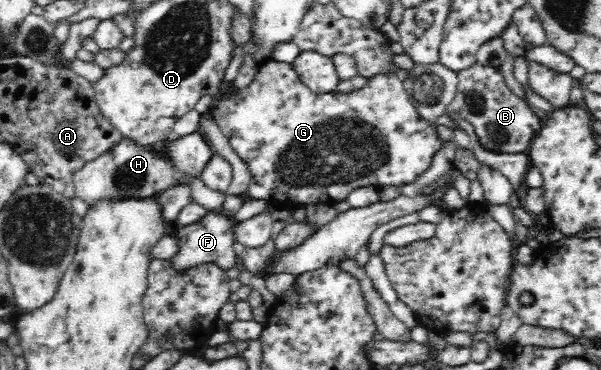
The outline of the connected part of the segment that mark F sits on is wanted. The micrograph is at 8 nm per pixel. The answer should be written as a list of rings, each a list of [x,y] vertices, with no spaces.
[[[209,211],[199,222],[178,226],[174,232],[174,238],[179,239],[179,250],[176,255],[170,259],[172,267],[176,273],[185,273],[190,268],[196,268],[200,264],[216,264],[219,268],[228,270],[234,267],[237,262],[233,245],[235,239],[233,235],[233,226],[235,222],[227,220],[222,214]]]

